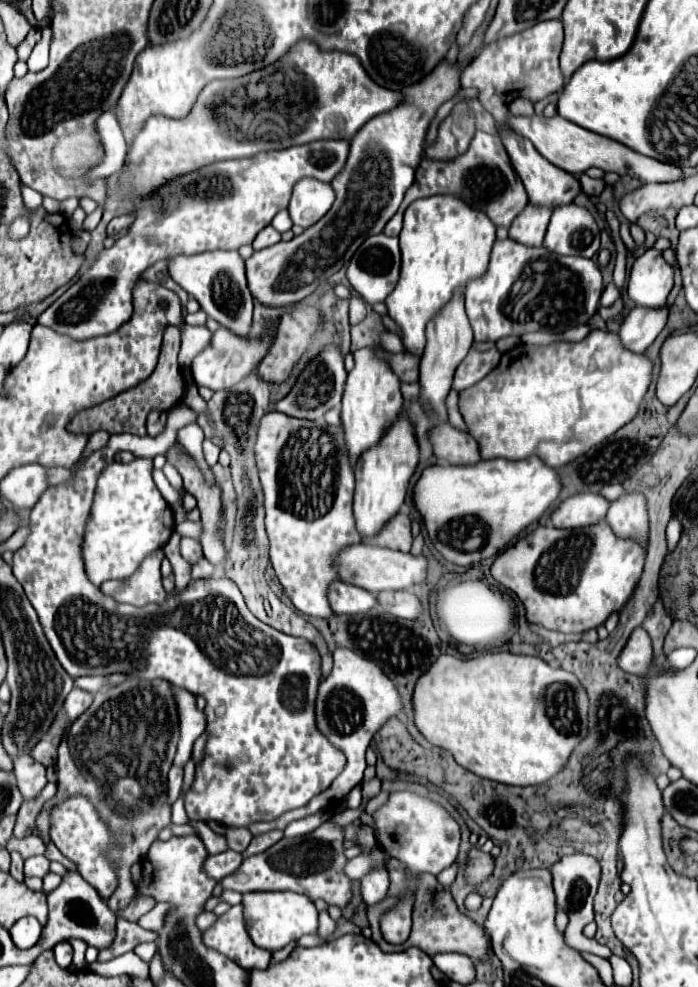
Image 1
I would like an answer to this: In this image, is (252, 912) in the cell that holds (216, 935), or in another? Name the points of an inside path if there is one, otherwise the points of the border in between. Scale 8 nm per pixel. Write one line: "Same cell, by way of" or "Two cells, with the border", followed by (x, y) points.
Two cells, with the border (241, 903), (243, 905), (243, 920), (247, 934), (249, 934), (251, 940), (259, 948), (266, 948), (272, 953)

